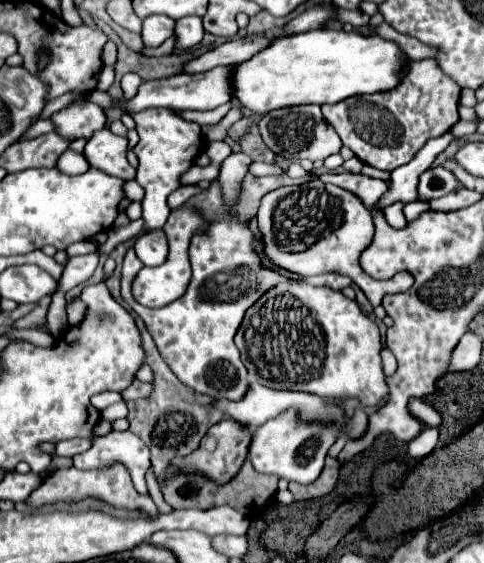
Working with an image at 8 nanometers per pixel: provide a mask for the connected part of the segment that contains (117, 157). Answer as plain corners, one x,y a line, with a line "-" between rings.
105,127
105,129
97,131
97,133
87,141
83,155
85,155
85,159
87,159
87,163
89,163
91,167
95,167
95,169
99,169
111,176
119,177
124,181
129,181
135,179
136,169
128,162
127,151
128,140
125,139
125,137
113,135
113,133

